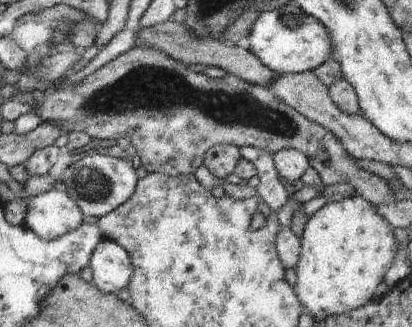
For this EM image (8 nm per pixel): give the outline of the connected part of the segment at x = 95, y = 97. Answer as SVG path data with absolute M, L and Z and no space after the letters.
M137 45L78 84L50 88L42 100L36 101L36 108L30 106L30 112L48 124L56 122L66 133L81 131L94 139L132 143L141 167L148 173L194 175L203 166L206 150L216 144L252 146L272 150L272 154L292 148L308 158L325 186L350 184L355 194L370 205L395 202L385 180L360 168L330 130L287 106L270 90L244 82L234 74L220 79L198 74L192 66L156 48Z

